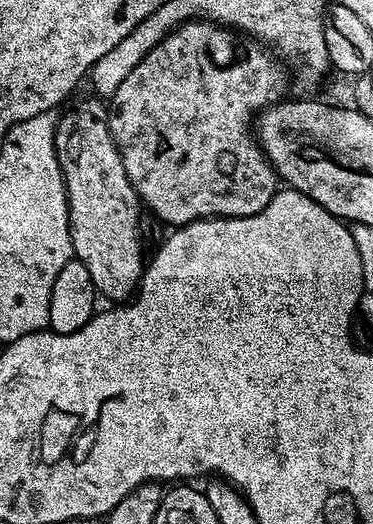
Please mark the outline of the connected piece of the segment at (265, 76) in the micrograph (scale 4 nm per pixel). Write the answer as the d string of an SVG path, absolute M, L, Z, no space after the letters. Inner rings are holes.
M205 19L188 21L185 25L173 29L163 41L156 43L156 47L152 47L152 51L148 51L148 55L144 55L144 59L136 63L136 68L128 74L128 79L124 79L120 87L116 87L114 96L108 101L110 134L114 137L116 147L120 151L126 177L132 183L139 202L145 208L147 205L160 220L167 221L170 227L187 225L193 221L205 221L207 217L247 217L264 211L264 207L268 207L274 194L279 192L280 178L259 145L257 136L252 132L252 115L261 113L267 105L277 105L287 96L285 68L287 69L287 66L262 42L247 37L237 29Z

